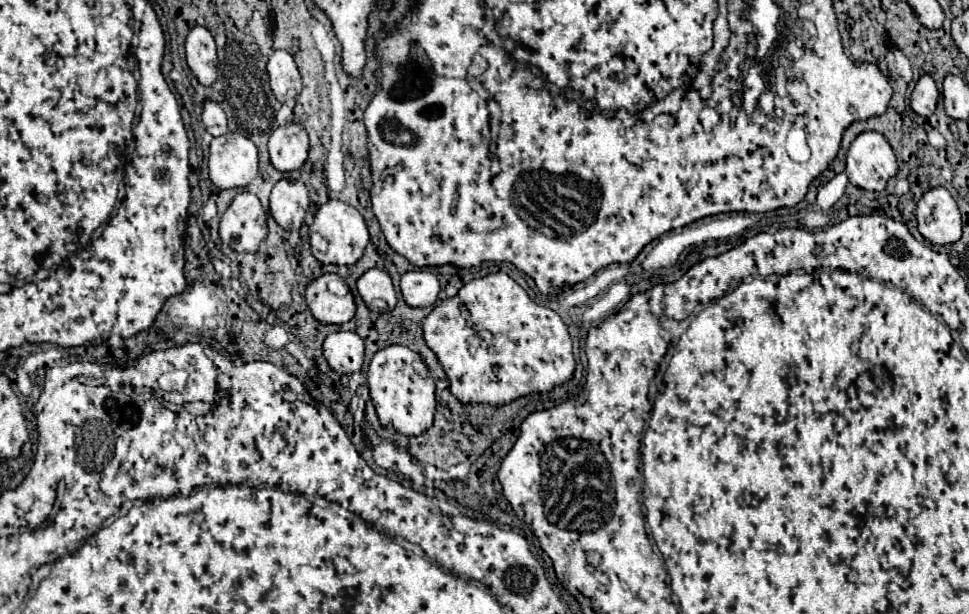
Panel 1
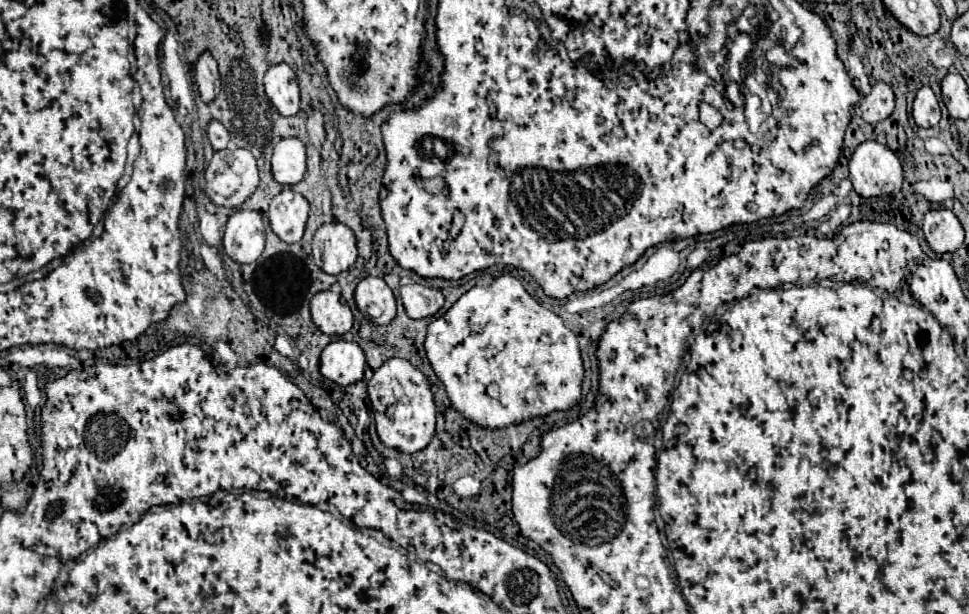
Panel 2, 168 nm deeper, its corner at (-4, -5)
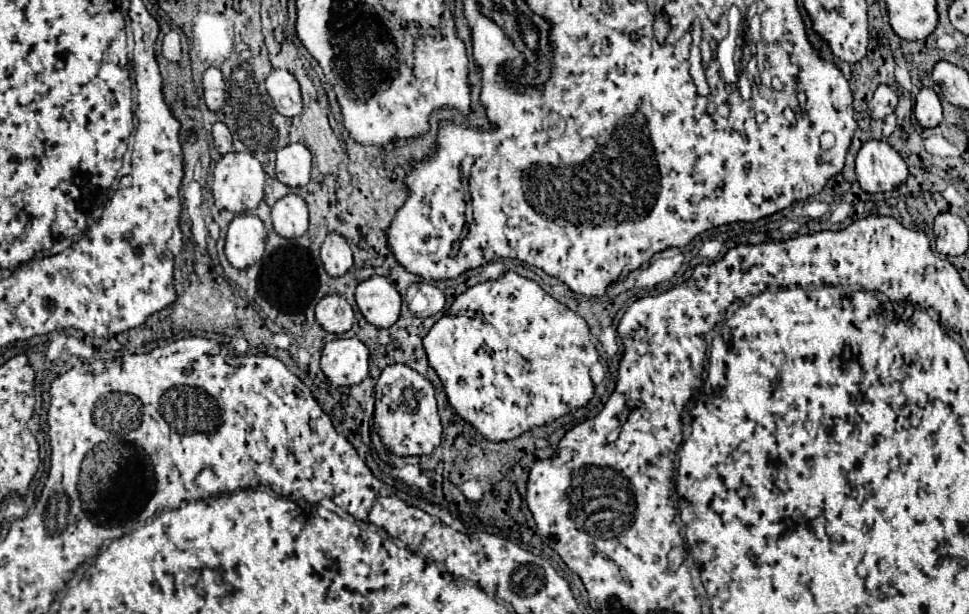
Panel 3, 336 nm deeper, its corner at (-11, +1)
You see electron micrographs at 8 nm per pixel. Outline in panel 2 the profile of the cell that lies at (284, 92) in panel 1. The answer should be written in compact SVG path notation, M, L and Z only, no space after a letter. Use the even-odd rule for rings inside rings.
M276 64L268 68L264 76L264 90L282 116L294 116L300 110L298 80L288 64Z

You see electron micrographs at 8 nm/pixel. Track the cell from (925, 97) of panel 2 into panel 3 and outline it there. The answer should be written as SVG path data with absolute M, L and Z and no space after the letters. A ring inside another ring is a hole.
M923 88L915 100L915 118L923 128L933 128L943 120L943 108L939 96L931 88Z

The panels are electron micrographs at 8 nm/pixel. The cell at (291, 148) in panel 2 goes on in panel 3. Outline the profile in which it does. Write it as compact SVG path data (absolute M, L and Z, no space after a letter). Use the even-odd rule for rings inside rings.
M289 144L277 152L277 180L287 186L305 186L311 174L311 152L305 144Z

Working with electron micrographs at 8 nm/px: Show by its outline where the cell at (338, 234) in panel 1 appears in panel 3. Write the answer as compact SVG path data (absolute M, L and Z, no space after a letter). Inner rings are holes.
M329 232L321 246L321 260L329 276L343 276L353 266L353 250L341 234Z

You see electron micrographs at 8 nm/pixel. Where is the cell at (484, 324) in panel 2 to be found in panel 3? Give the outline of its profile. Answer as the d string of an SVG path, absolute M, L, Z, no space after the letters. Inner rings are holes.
M505 272L499 280L475 284L435 322L423 338L429 366L439 374L447 398L455 412L475 424L477 432L487 440L511 440L527 430L585 406L593 396L593 382L589 368L599 360L599 354L589 338L589 328L581 316L549 296L537 282Z

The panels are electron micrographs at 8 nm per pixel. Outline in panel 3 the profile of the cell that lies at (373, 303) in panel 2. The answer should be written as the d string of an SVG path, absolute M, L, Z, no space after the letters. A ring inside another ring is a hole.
M371 276L361 282L355 292L355 300L365 320L379 328L389 328L397 322L401 312L401 296L397 288L383 276Z

